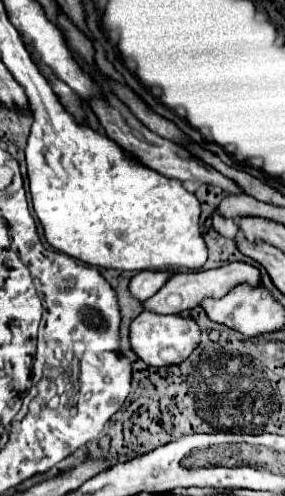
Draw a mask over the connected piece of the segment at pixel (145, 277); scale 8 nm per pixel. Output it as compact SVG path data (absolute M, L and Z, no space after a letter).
M150 270L150 272L138 272L138 274L130 280L128 290L130 290L130 294L132 294L136 300L142 302L142 300L154 296L168 278L170 278L168 272L152 272L152 270Z

